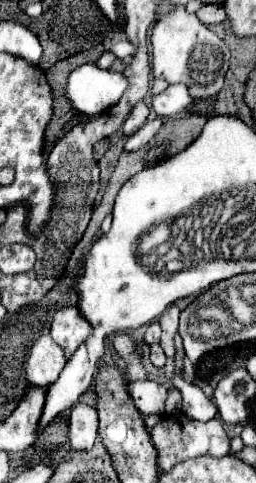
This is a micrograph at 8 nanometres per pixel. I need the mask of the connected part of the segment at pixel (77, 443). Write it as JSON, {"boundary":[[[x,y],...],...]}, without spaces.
{"boundary":[[[78,402],[72,406],[70,414],[70,448],[72,450],[86,450],[94,448],[98,434],[98,414],[92,406]]]}

